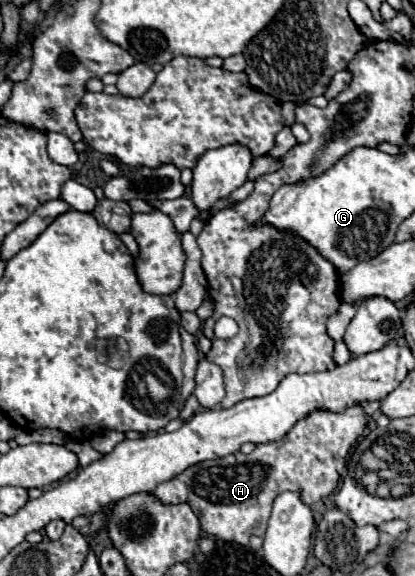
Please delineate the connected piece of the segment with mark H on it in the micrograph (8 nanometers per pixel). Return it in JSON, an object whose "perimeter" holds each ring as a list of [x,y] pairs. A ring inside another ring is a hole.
{"perimeter":[[[362,404],[348,406],[342,412],[314,410],[306,418],[298,420],[282,440],[258,444],[250,454],[234,452],[234,454],[228,454],[224,458],[214,458],[214,460],[206,460],[206,462],[200,462],[196,466],[190,466],[188,470],[184,470],[176,478],[162,482],[154,490],[154,494],[164,504],[188,502],[190,508],[194,510],[194,514],[198,516],[202,530],[206,534],[222,538],[226,542],[236,542],[236,544],[246,546],[250,534],[264,536],[266,522],[268,522],[270,510],[272,510],[272,502],[278,494],[282,494],[286,490],[304,490],[306,492],[306,504],[310,504],[310,506],[314,502],[322,500],[324,496],[328,496],[338,486],[338,480],[340,480],[336,462],[344,460],[344,456],[350,452],[352,444],[358,440],[358,436],[364,432],[364,428],[366,428],[366,414],[362,410]]]}

